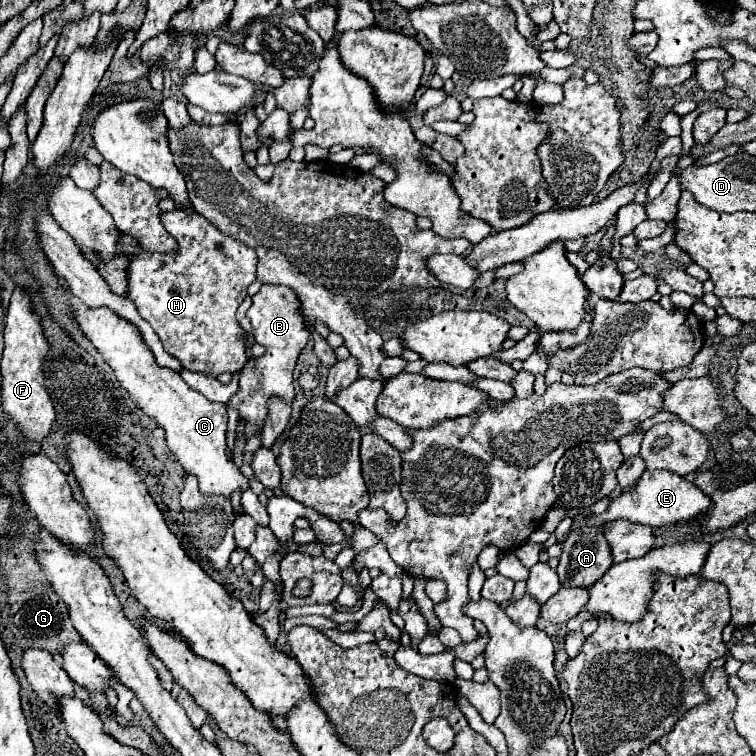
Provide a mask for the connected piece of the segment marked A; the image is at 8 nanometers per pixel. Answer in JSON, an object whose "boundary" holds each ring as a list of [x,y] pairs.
{"boundary":[[[580,529],[564,541],[556,573],[564,587],[590,587],[610,569],[610,565],[610,545],[600,529]]]}

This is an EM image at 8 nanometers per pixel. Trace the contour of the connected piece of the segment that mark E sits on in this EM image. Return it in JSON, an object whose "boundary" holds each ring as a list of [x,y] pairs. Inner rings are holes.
{"boundary":[[[644,471],[630,491],[622,491],[618,497],[614,495],[606,511],[590,517],[581,527],[599,526],[614,519],[628,519],[630,523],[640,523],[648,527],[662,527],[694,519],[696,515],[702,515],[710,507],[710,503],[712,501],[696,485],[684,481],[680,475],[674,475],[670,471]]]}

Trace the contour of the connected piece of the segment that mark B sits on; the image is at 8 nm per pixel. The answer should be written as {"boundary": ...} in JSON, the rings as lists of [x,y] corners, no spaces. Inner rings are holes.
{"boundary":[[[262,285],[260,291],[252,297],[252,307],[248,309],[248,319],[252,323],[252,329],[254,329],[254,337],[256,337],[256,343],[264,345],[266,347],[266,355],[260,357],[260,359],[250,359],[244,369],[242,369],[242,375],[240,375],[240,391],[230,399],[230,403],[240,411],[240,419],[246,421],[246,437],[252,437],[258,429],[264,427],[264,419],[268,415],[266,411],[266,403],[272,395],[278,395],[282,397],[288,405],[292,403],[294,399],[294,379],[292,379],[292,373],[294,373],[294,365],[298,361],[298,355],[300,351],[306,347],[308,339],[310,339],[310,333],[306,329],[306,319],[302,315],[302,305],[298,303],[298,295],[294,295],[294,291],[290,291],[290,287],[282,287],[282,285]]]}

